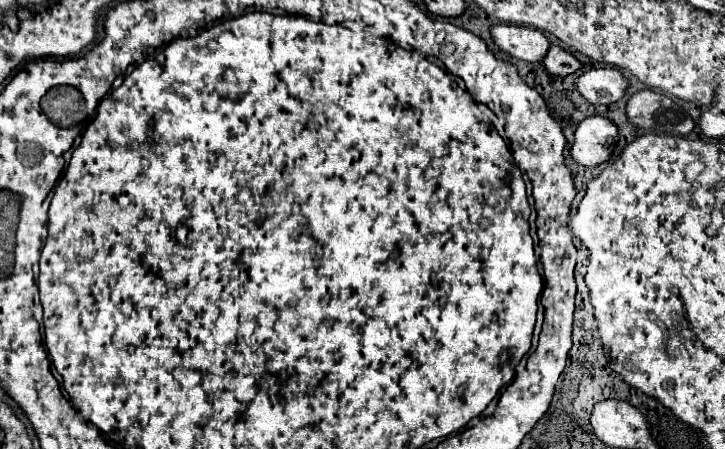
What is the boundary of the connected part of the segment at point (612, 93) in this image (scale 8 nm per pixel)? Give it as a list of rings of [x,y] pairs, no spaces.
[[[592,68],[582,72],[582,76],[576,80],[576,88],[590,104],[608,106],[626,94],[628,80],[618,68]]]

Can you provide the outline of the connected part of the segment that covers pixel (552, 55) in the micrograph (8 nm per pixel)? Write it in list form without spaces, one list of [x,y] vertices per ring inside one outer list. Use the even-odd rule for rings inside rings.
[[[552,46],[548,50],[548,56],[544,58],[544,66],[554,76],[570,76],[582,68],[582,64],[560,46]]]

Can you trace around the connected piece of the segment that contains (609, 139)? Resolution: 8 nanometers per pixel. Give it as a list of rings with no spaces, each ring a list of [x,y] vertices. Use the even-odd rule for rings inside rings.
[[[590,116],[576,128],[576,142],[572,158],[582,166],[598,166],[612,158],[614,144],[618,142],[618,126],[604,116]]]

